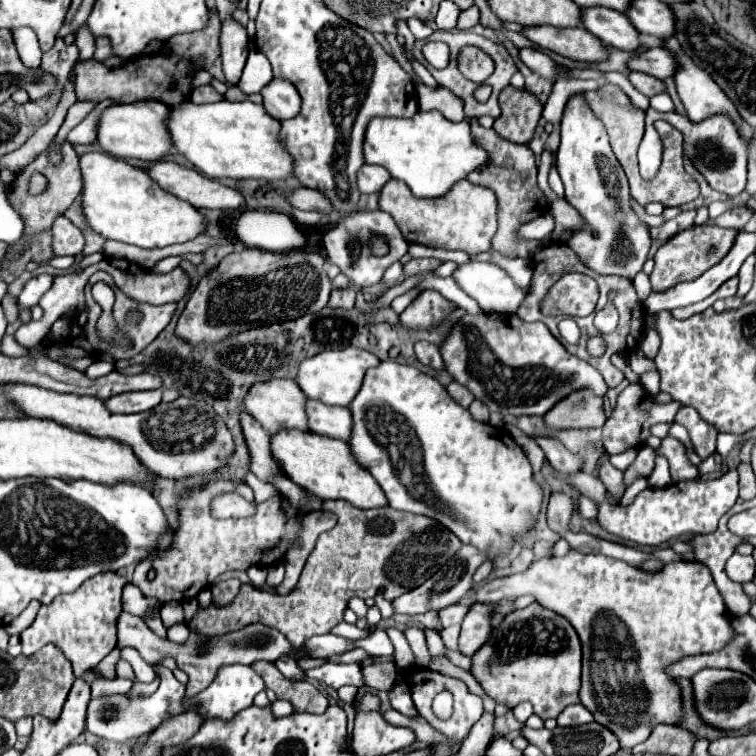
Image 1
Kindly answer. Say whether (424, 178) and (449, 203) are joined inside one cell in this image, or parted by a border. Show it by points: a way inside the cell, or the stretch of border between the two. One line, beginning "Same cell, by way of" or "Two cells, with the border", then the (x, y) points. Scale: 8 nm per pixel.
Two cells, with the border (391, 179), (404, 182), (416, 198), (444, 196), (446, 192), (452, 189), (456, 182), (466, 179)

